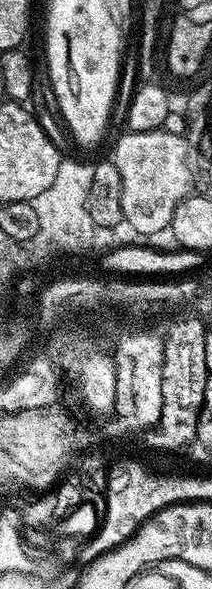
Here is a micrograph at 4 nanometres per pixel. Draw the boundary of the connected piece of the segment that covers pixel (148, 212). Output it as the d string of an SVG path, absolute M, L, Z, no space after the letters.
M164 130L126 131L124 135L118 138L117 145L111 153L115 170L119 170L119 182L122 183L121 219L126 225L129 223L141 235L138 237L149 238L145 236L153 236L164 228L166 231L172 225L175 206L179 206L179 202L183 202L185 197L190 195L193 187L193 168L191 161L189 162L189 148L185 145L187 142L185 136L167 134Z

